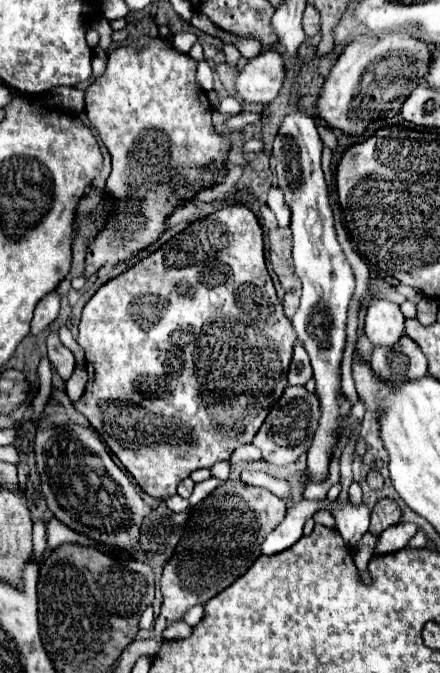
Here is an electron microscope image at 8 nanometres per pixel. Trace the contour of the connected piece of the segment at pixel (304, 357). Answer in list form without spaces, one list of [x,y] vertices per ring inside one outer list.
[[[296,342],[294,356],[288,370],[288,384],[292,386],[304,386],[312,378],[312,366],[308,364],[308,354],[304,352],[302,344]]]

